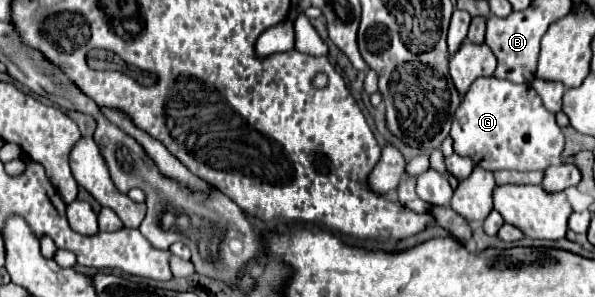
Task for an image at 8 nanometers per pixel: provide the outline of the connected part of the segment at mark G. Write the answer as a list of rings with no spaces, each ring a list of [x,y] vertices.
[[[478,77],[470,85],[470,89],[462,97],[462,103],[454,113],[450,137],[454,139],[454,153],[468,155],[474,161],[474,165],[480,165],[488,171],[498,171],[498,169],[544,171],[548,165],[552,165],[560,157],[564,149],[564,135],[556,125],[554,113],[550,113],[542,105],[538,93],[530,85],[524,85],[524,83],[518,85],[498,77]]]

